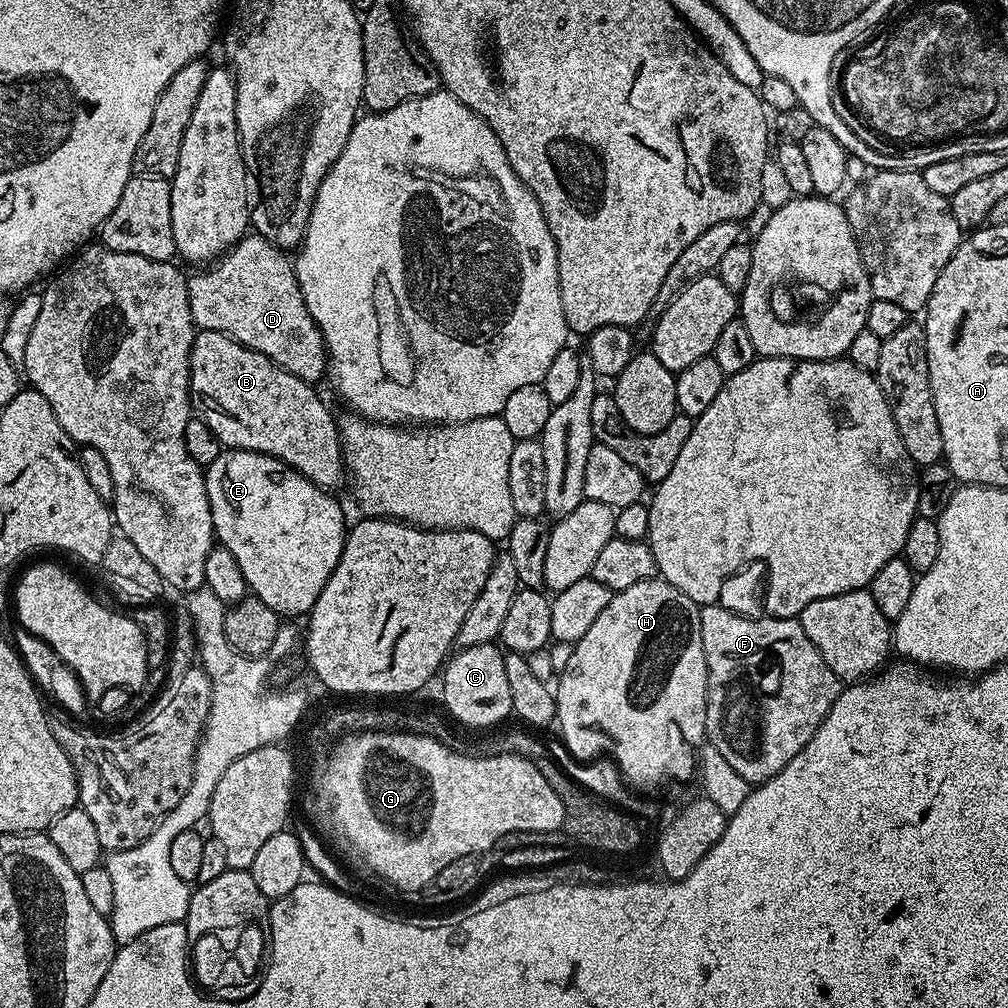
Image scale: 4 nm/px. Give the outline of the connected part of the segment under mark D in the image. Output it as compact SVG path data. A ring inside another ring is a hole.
M246 234L207 270L193 271L196 273L188 276L192 323L197 329L226 334L234 338L234 342L258 354L266 354L266 358L298 378L309 382L323 381L326 376L326 349L320 339L320 329L310 318L310 310L306 310L304 305L293 261L284 256L287 256L285 249L276 247L266 237Z

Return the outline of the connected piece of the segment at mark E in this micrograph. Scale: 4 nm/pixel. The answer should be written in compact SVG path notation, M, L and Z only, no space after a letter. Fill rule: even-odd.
M228 450L218 458L214 458L214 462L207 465L204 485L208 491L215 539L226 550L230 550L230 554L234 554L234 559L238 561L238 570L242 570L251 595L258 597L263 604L270 606L270 610L274 610L282 618L296 618L292 616L300 615L303 617L311 612L314 602L318 602L318 594L322 594L322 586L326 586L326 582L330 582L330 574L334 574L334 566L338 566L338 558L342 558L342 550L344 549L346 523L344 524L344 512L340 509L339 502L332 497L335 495L331 491L319 488L314 482L310 482L301 472L294 470L286 462L250 450L242 450L241 452Z

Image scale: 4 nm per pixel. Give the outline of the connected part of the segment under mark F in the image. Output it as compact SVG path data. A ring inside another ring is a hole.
M718 602L705 604L700 609L702 622L702 650L708 667L708 701L704 731L707 743L717 748L718 754L730 762L751 786L766 782L778 774L796 754L814 738L818 726L830 714L830 706L838 698L842 681L826 666L822 654L806 638L799 619L751 620L726 610Z

